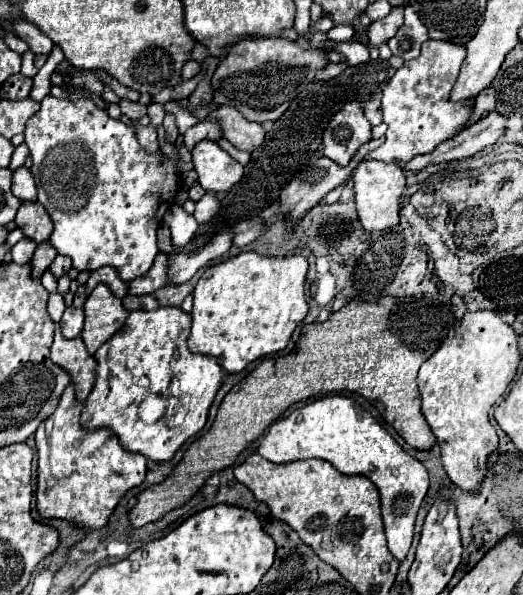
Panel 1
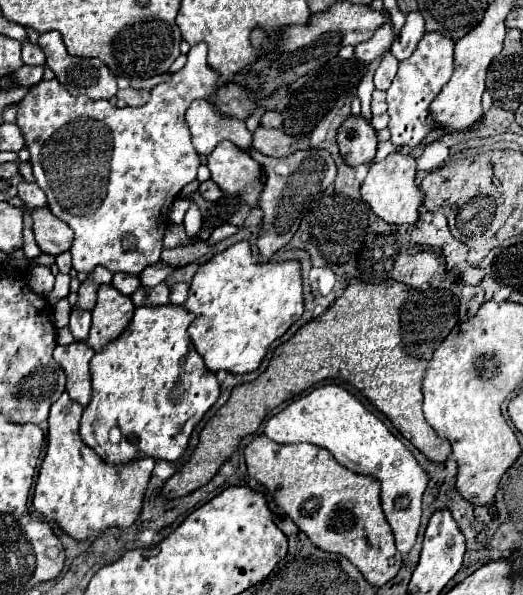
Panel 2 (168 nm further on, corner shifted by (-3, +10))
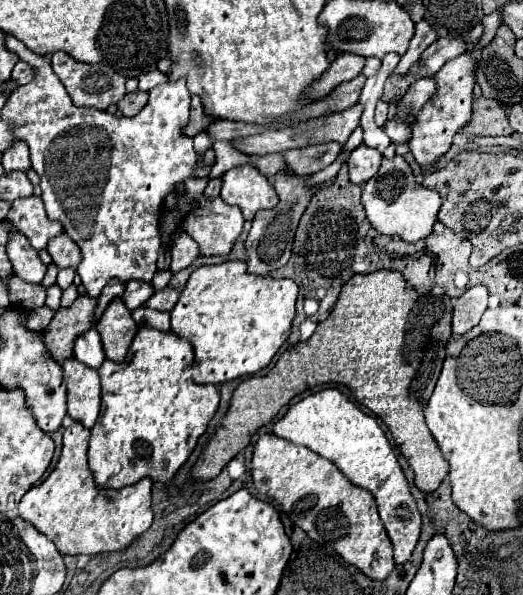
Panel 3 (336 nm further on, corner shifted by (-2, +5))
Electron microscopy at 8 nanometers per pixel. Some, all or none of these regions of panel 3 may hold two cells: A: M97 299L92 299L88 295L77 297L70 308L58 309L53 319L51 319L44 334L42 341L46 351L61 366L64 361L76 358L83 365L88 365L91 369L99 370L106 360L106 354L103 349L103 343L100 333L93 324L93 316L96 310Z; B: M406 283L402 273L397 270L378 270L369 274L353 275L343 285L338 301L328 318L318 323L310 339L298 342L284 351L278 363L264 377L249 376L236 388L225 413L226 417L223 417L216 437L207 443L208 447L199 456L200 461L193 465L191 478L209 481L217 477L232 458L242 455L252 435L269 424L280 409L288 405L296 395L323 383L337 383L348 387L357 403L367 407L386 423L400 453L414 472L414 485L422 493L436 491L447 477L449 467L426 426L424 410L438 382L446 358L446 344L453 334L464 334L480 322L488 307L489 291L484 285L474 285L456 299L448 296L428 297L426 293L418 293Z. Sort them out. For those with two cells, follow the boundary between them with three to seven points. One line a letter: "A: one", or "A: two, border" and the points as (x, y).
A: two, border (93, 324), (73, 343), (74, 357)
B: two, border (454, 299), (451, 319), (453, 333)

